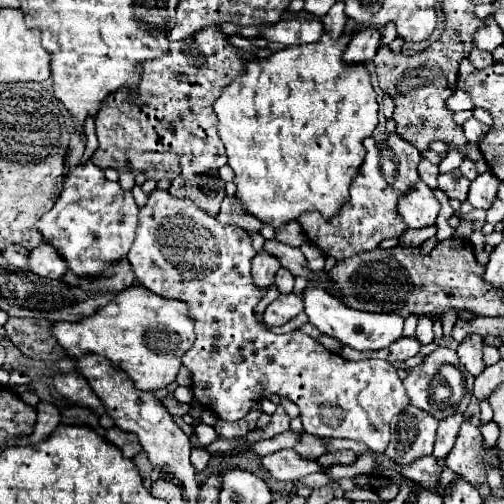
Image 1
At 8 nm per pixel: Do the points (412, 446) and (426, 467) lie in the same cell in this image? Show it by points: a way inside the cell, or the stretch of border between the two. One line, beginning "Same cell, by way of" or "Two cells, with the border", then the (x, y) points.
Two cells, with the border (397, 468), (409, 467), (409, 464), (412, 464), (414, 461), (417, 461), (418, 459), (421, 459), (423, 456), (432, 455)

